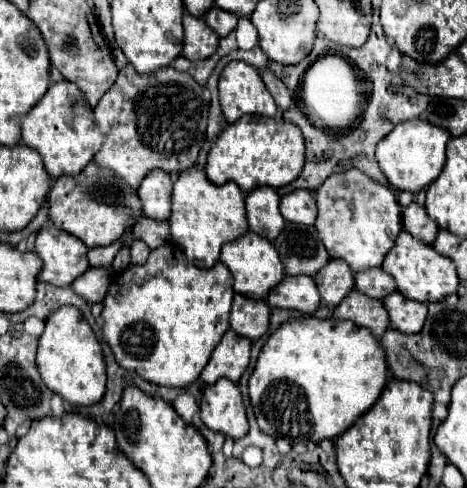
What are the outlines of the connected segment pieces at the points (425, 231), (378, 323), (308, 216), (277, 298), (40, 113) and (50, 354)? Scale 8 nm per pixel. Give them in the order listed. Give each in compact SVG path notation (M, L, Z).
M415 200L407 208L403 208L403 228L425 244L433 244L435 234L439 230L437 222Z
M351 290L345 300L333 312L335 320L351 320L363 328L369 328L375 338L381 338L389 326L389 316L381 300L369 298L357 290Z
M293 190L281 198L279 206L285 220L295 224L311 226L317 218L317 206L315 206L315 194L309 190Z
M285 276L273 292L267 296L267 304L271 308L289 308L289 310L299 310L303 314L313 314L319 304L319 292L309 276Z
M61 80L51 84L39 104L21 118L21 142L39 152L51 178L59 178L63 174L77 176L101 148L103 134L95 124L93 110L87 106L83 92L73 82Z
M61 306L45 320L45 330L37 348L37 370L49 390L59 394L69 404L89 406L103 398L105 392L105 362L99 342L75 306Z

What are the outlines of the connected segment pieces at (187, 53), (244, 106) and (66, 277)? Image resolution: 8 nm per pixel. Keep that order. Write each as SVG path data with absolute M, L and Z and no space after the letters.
M183 16L183 30L185 30L185 40L183 40L183 56L191 62L209 58L217 44L219 36L205 24L203 18L197 16Z
M231 60L223 68L219 78L219 102L227 122L243 114L277 116L277 104L267 92L259 70L241 60Z
M49 222L35 240L35 254L43 262L39 280L53 286L69 286L89 268L87 250L85 242L61 228L57 232L57 226Z

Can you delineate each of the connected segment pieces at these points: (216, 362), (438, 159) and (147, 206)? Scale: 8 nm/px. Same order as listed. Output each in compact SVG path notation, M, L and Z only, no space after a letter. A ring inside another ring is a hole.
M231 328L225 332L217 348L213 350L207 366L201 372L201 380L205 384L215 384L219 378L229 378L231 382L239 382L251 358L251 340L245 336L237 336Z
M421 118L405 120L397 124L385 138L379 140L375 148L377 164L393 188L417 194L441 174L443 164L445 164L447 140L449 140L449 134L443 132L443 128L435 128L433 124Z
M157 168L151 170L137 190L143 214L155 220L167 220L171 212L171 188L173 178L169 172L161 172Z

